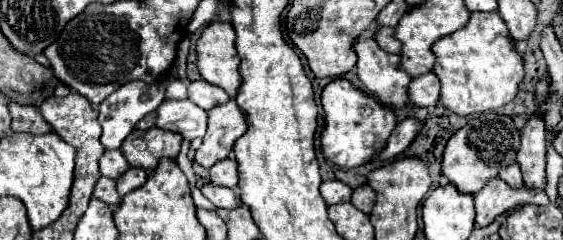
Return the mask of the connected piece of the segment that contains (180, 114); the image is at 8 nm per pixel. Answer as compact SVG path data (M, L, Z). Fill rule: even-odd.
M164 99L156 113L156 127L180 133L184 139L192 141L196 137L204 137L206 133L206 111L188 99Z

